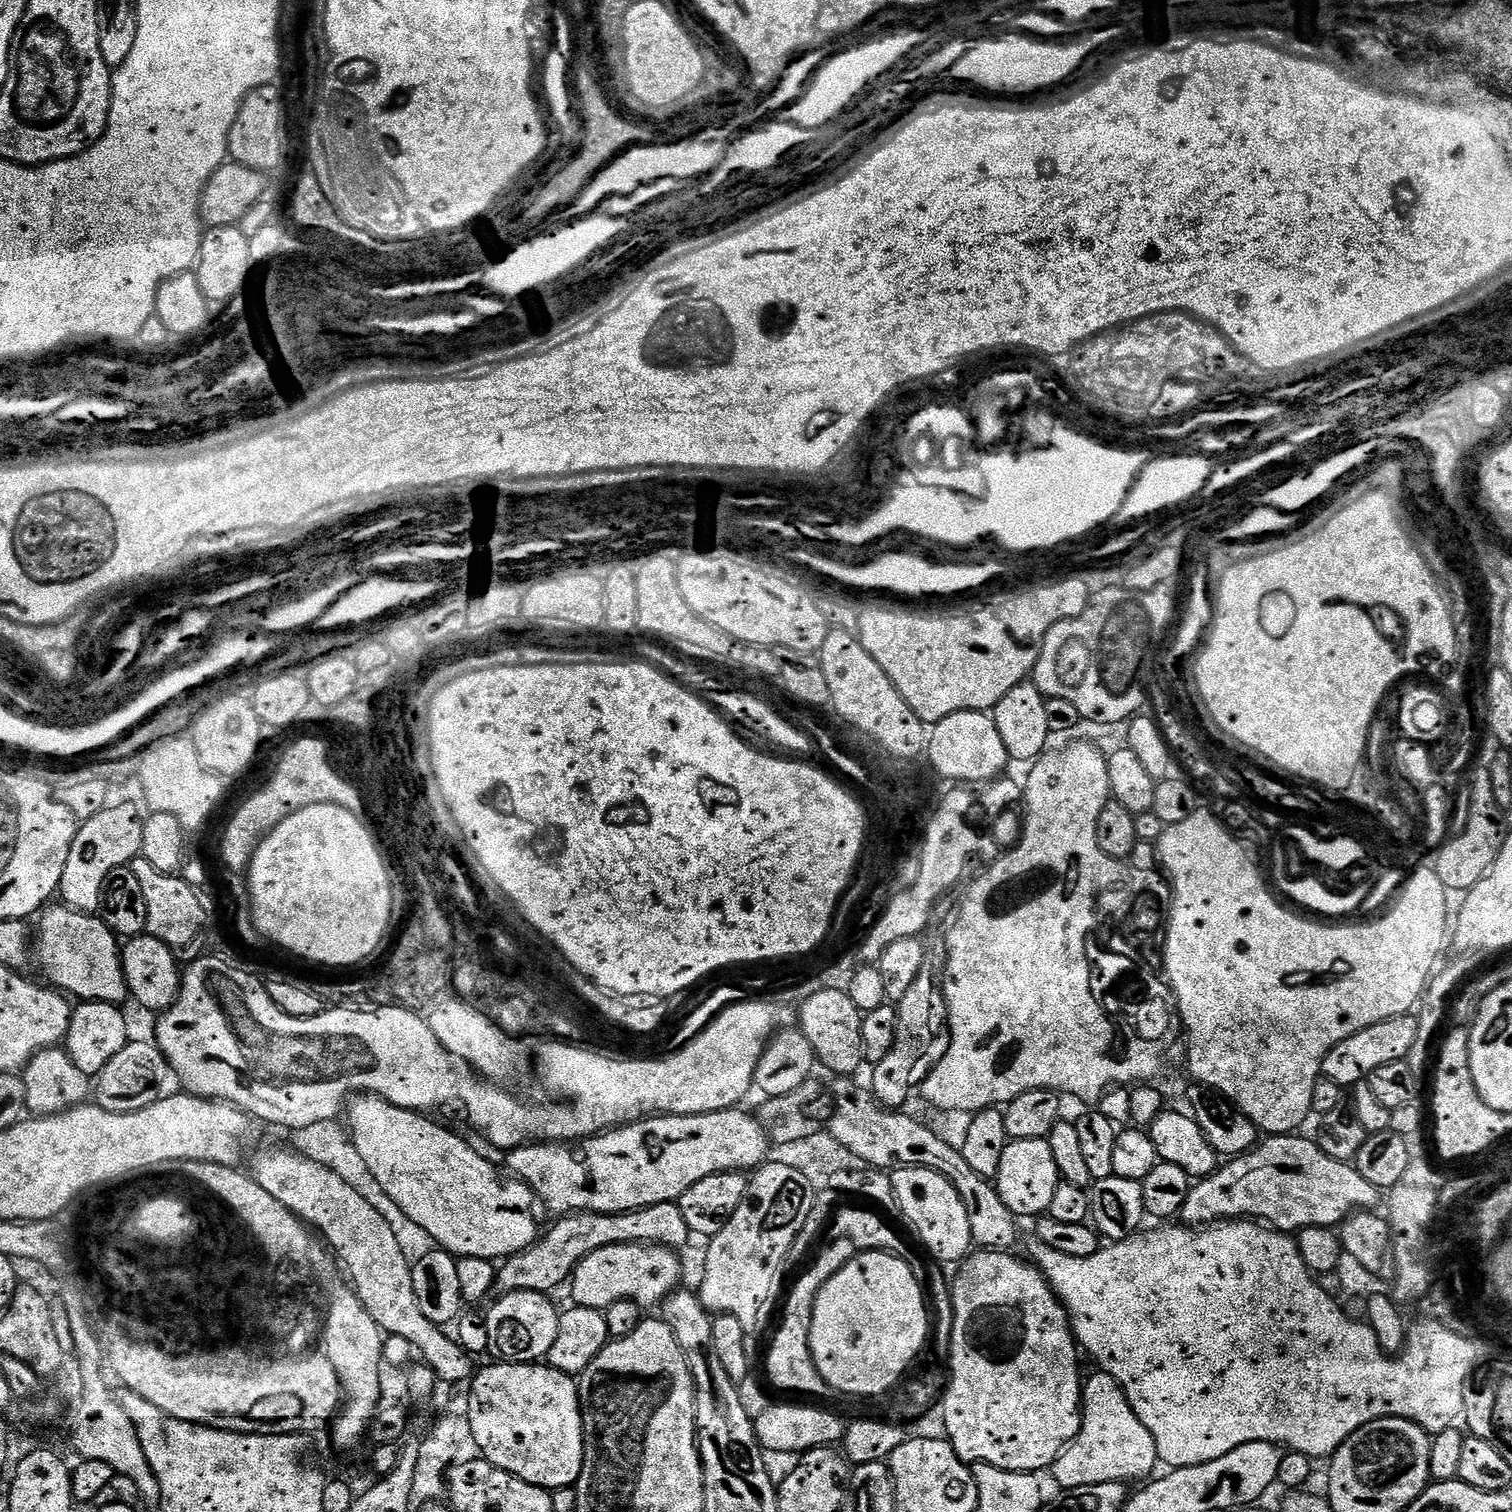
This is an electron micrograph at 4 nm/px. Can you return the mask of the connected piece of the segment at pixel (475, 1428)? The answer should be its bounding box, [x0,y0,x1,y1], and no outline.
[466,1362,584,1492]

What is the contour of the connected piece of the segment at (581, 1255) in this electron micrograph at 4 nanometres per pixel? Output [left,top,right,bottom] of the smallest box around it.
[495,1202,690,1294]

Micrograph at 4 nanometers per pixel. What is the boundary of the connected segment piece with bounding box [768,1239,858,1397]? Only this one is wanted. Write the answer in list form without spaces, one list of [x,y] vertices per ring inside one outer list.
[[[833,1239],[831,1243],[813,1258],[812,1265],[797,1278],[796,1285],[793,1286],[792,1293],[784,1304],[784,1317],[780,1320],[780,1329],[777,1330],[776,1337],[768,1348],[768,1380],[774,1387],[781,1388],[784,1392],[801,1392],[804,1396],[833,1395],[832,1388],[818,1374],[816,1363],[812,1361],[810,1350],[812,1311],[822,1286],[826,1286],[826,1282],[830,1282],[830,1278],[834,1278],[834,1274],[838,1274],[838,1270],[846,1266],[846,1262],[850,1262],[858,1255],[858,1249],[845,1240]]]

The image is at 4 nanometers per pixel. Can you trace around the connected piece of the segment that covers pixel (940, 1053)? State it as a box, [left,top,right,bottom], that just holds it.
[870,980,948,1110]

